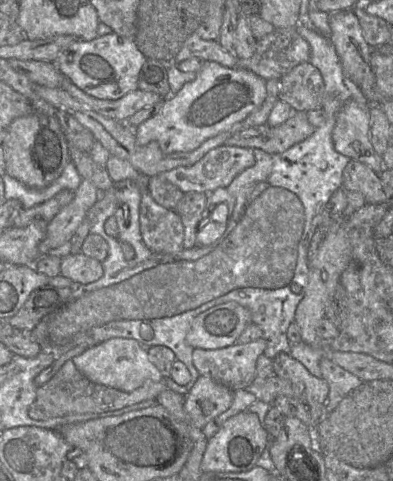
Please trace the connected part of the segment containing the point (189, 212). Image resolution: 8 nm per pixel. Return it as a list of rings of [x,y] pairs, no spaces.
[[[188,192],[184,194],[173,210],[182,221],[184,228],[183,248],[190,249],[196,246],[197,226],[200,222],[201,214],[205,208],[208,193]]]

